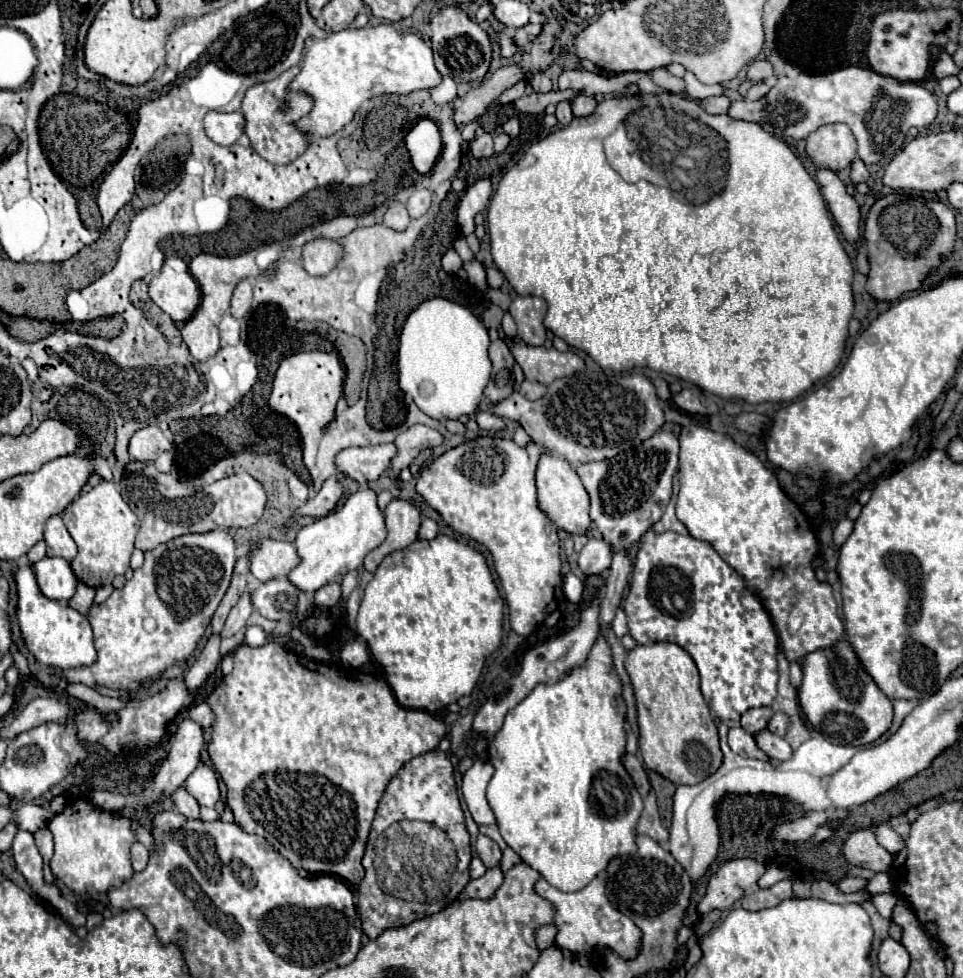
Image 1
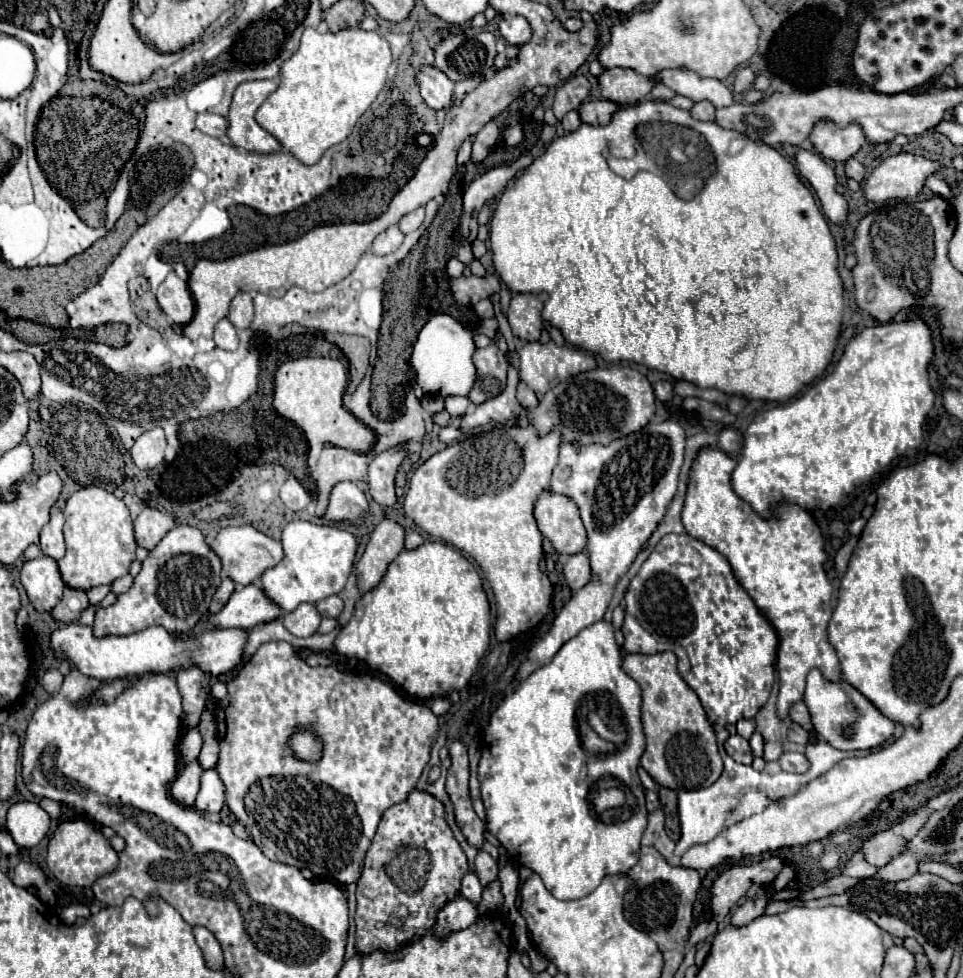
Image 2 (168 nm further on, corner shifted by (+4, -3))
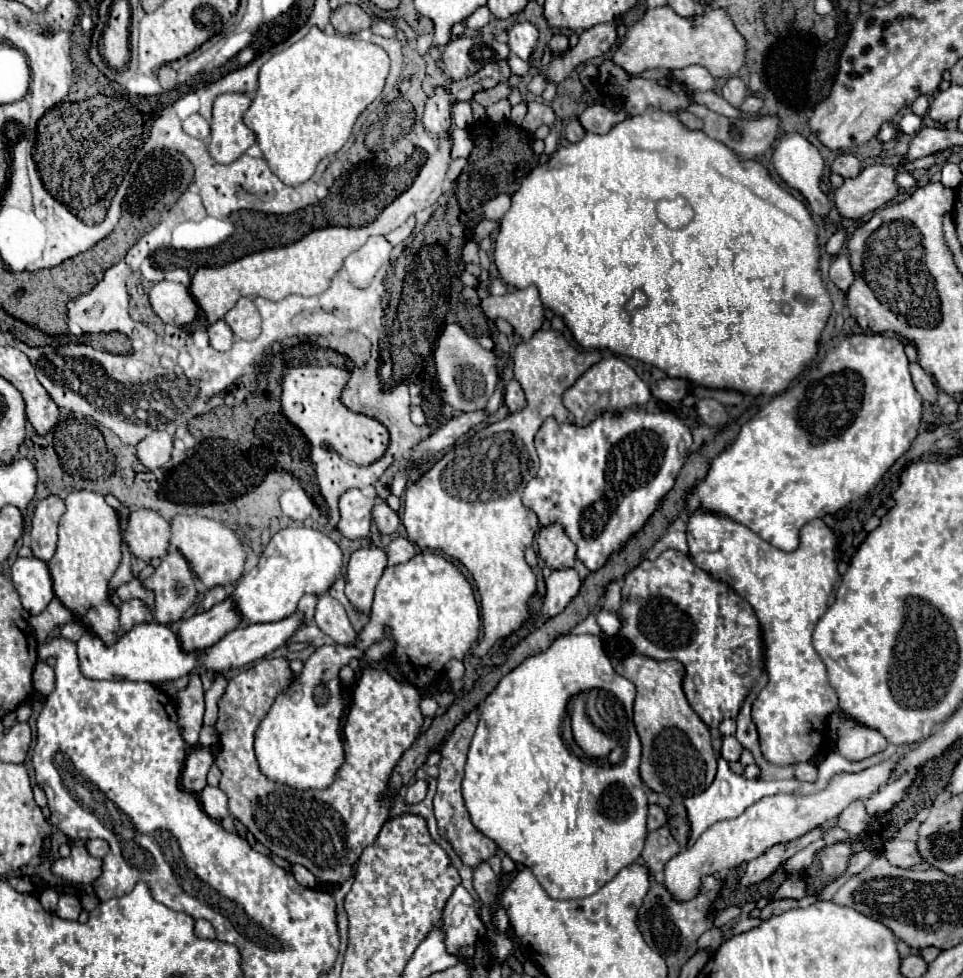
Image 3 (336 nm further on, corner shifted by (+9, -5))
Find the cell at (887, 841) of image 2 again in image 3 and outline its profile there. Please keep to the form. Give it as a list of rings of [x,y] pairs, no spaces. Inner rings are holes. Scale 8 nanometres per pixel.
[[[898,838],[886,842],[884,854],[886,854],[888,862],[892,866],[898,866],[898,868],[914,868],[914,866],[924,862],[920,852],[918,852],[916,842],[904,842],[904,840],[898,840]]]

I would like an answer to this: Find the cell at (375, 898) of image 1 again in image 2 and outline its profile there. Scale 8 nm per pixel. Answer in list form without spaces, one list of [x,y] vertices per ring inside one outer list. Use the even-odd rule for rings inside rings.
[[[417,788],[411,790],[407,800],[383,812],[379,830],[365,856],[363,874],[357,882],[357,912],[355,912],[357,950],[361,954],[369,954],[377,948],[397,950],[425,936],[435,926],[437,912],[459,894],[461,878],[465,872],[467,872],[467,856],[447,824],[445,804],[429,792]],[[403,844],[423,846],[431,852],[431,870],[425,876],[425,886],[415,894],[403,894],[385,874],[385,864]]]

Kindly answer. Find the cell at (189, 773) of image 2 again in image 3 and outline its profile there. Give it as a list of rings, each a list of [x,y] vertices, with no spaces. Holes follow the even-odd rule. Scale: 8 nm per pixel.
[[[208,746],[194,748],[188,754],[184,770],[182,770],[182,786],[186,790],[198,794],[206,786],[206,774],[212,764],[214,764],[214,756]]]

